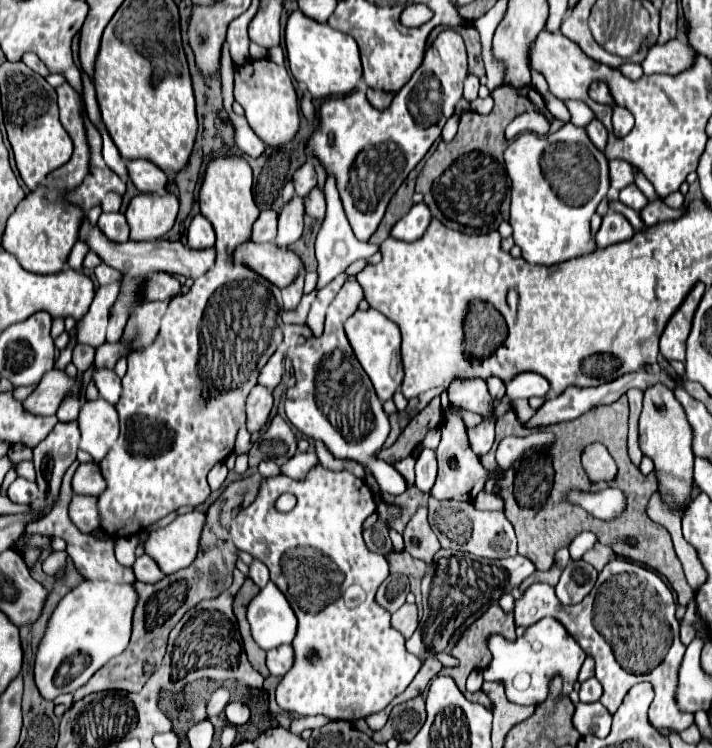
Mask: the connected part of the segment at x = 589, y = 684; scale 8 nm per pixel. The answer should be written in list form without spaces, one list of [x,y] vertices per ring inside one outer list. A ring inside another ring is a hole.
[[[596,677],[588,679],[580,687],[580,701],[598,701],[602,695],[602,685]]]

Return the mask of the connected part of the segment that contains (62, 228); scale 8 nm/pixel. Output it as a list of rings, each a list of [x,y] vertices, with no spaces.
[[[62,83],[60,87],[56,87],[56,93],[60,121],[66,127],[70,139],[74,141],[74,153],[68,163],[58,167],[58,171],[50,173],[50,177],[46,177],[42,185],[38,185],[20,201],[16,211],[10,215],[6,231],[2,235],[2,247],[8,253],[12,253],[26,271],[40,275],[62,271],[66,265],[66,257],[70,255],[70,249],[80,237],[84,211],[80,205],[70,203],[66,199],[66,193],[74,191],[90,173],[90,145],[84,127],[84,93],[74,93],[74,89],[70,89],[70,83]]]

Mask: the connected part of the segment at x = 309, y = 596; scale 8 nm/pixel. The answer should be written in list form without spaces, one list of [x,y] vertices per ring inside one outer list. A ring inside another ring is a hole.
[[[322,465],[312,469],[304,481],[294,481],[286,475],[268,477],[262,481],[256,501],[242,509],[232,521],[232,539],[240,551],[260,559],[270,569],[274,585],[286,595],[298,617],[298,633],[294,639],[296,661],[276,687],[276,703],[298,715],[326,715],[342,721],[364,719],[382,711],[398,697],[418,673],[422,661],[406,649],[406,639],[390,625],[390,613],[376,603],[380,583],[390,575],[384,555],[374,553],[362,539],[362,523],[374,511],[374,495],[364,479],[348,471],[328,471]],[[282,493],[296,495],[298,503],[290,513],[278,513],[274,501]]]

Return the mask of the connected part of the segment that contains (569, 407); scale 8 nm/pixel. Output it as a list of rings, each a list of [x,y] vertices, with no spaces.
[[[640,369],[640,371],[634,371],[634,373],[622,375],[622,377],[614,379],[614,381],[608,381],[608,383],[604,383],[604,385],[590,387],[590,389],[568,387],[562,395],[556,395],[556,397],[546,399],[546,403],[544,403],[544,405],[534,413],[534,417],[532,417],[528,423],[524,423],[524,425],[526,425],[528,429],[538,429],[538,427],[548,427],[548,425],[560,423],[560,421],[570,421],[570,419],[576,419],[576,417],[580,417],[582,413],[586,413],[590,407],[612,403],[612,401],[618,399],[622,393],[626,393],[630,387],[638,387],[638,389],[644,391],[644,389],[650,387],[652,383],[664,383],[664,385],[668,385],[670,389],[674,389],[674,381],[672,381],[672,377],[670,377],[668,373],[664,373],[664,371],[656,371],[656,369],[654,369],[654,373],[648,375],[644,369]]]

